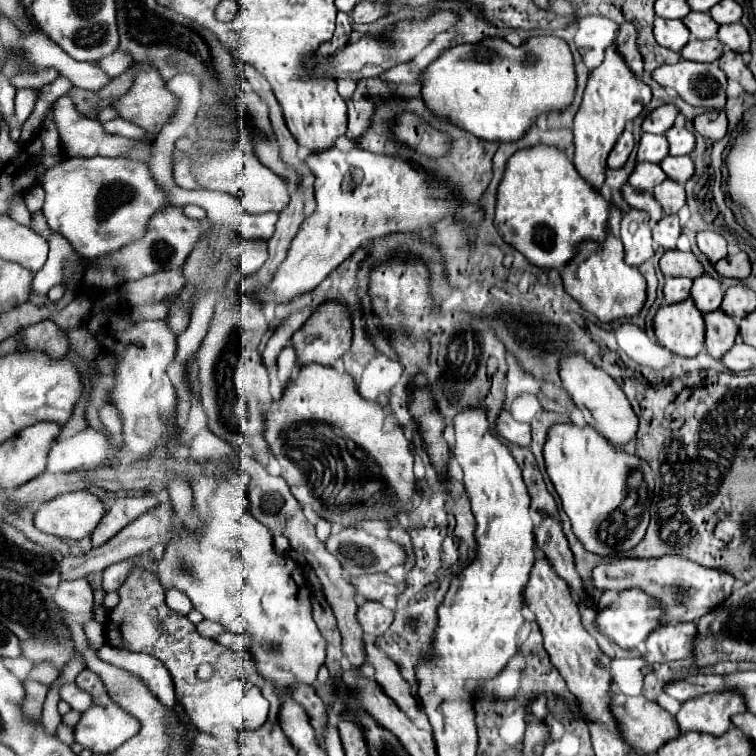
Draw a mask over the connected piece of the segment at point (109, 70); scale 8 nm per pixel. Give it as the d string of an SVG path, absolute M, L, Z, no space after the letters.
M116 51L114 55L108 55L104 59L100 59L100 67L104 69L104 73L110 77L110 79L116 79L118 75L122 75L130 65L132 65L132 57L128 53L120 53Z

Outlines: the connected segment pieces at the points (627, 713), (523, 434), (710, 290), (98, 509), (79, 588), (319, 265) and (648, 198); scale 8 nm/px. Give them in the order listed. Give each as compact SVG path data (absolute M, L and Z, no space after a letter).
M612 693L610 711L616 717L618 731L624 737L624 741L630 743L634 749L642 749L646 755L656 753L658 747L662 747L664 743L668 743L670 739L674 739L678 735L676 719L666 709L662 709L658 703L650 703L644 695L630 697L624 693Z
M502 411L502 415L496 421L496 427L500 429L498 435L516 443L516 445L530 445L530 425L516 421L508 411Z
M702 275L702 277L694 279L690 297L702 313L716 311L722 303L722 297L724 297L720 279L714 279L714 277L708 277L708 275Z
M90 491L66 493L36 511L34 525L50 535L80 541L92 535L106 515L104 503Z
M86 579L62 581L54 593L54 601L70 615L86 615L92 613L92 587Z
M330 147L328 151L318 151L318 155L308 153L304 161L316 177L314 179L316 207L304 219L298 235L290 245L288 257L280 263L274 279L256 291L256 297L264 303L268 303L270 299L274 299L276 303L286 303L292 301L296 295L314 289L320 281L326 279L330 271L334 271L344 259L348 259L354 249L364 247L368 241L376 237L384 237L394 231L420 231L420 229L434 227L440 219L452 217L460 213L460 209L464 207L464 203L454 199L452 189L448 189L444 183L438 183L436 179L432 179L422 169L414 167L410 161L402 157L374 155L362 149L352 149L344 153L338 151L336 147Z
M624 185L622 189L622 197L624 201L632 207L632 209L642 209L650 215L650 219L656 223L662 217L662 207L656 203L654 195L650 191L638 191L632 185Z

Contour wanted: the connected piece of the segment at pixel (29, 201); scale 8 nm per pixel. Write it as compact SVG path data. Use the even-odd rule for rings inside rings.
M36 185L36 187L32 187L32 189L26 193L26 205L28 205L30 213L42 209L42 205L44 205L44 191L42 191L42 187Z

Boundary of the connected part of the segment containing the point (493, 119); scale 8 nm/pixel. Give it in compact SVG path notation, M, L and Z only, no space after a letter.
M554 35L532 37L518 47L504 39L456 45L430 63L422 79L422 97L432 113L454 119L486 141L520 139L540 113L568 107L576 89L572 53L566 41Z

